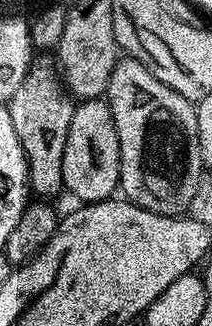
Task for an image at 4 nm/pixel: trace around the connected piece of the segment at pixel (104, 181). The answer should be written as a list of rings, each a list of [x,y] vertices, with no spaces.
[[[88,98],[79,101],[72,112],[72,124],[68,124],[68,144],[64,144],[64,172],[62,184],[71,190],[82,204],[105,202],[119,189],[120,140],[116,136],[116,124],[112,120],[110,105],[102,98]]]

